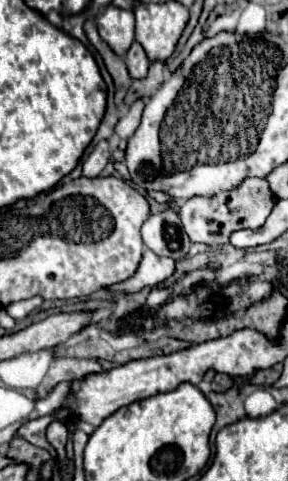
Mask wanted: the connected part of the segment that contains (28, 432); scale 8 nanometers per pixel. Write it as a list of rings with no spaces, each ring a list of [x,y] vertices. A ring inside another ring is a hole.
[[[43,416],[43,418],[37,418],[37,420],[29,420],[25,422],[19,430],[17,430],[17,436],[25,438],[27,442],[35,444],[35,446],[45,448],[48,450],[52,457],[57,455],[55,449],[48,443],[45,437],[45,428],[49,426],[49,422],[53,420],[55,416]]]

